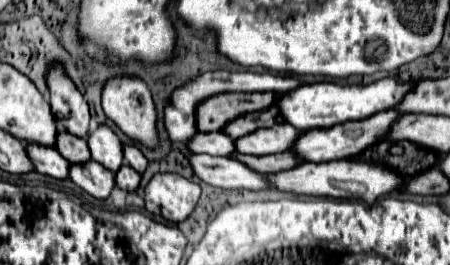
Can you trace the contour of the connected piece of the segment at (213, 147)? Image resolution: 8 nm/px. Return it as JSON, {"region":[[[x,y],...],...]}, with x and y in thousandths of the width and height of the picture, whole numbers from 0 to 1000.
{"region":[[[436,498],[436,513],[422,536],[413,536],[413,551],[422,574],[449,574],[467,589],[511,589],[524,566],[520,528],[511,528],[493,498]]]}

